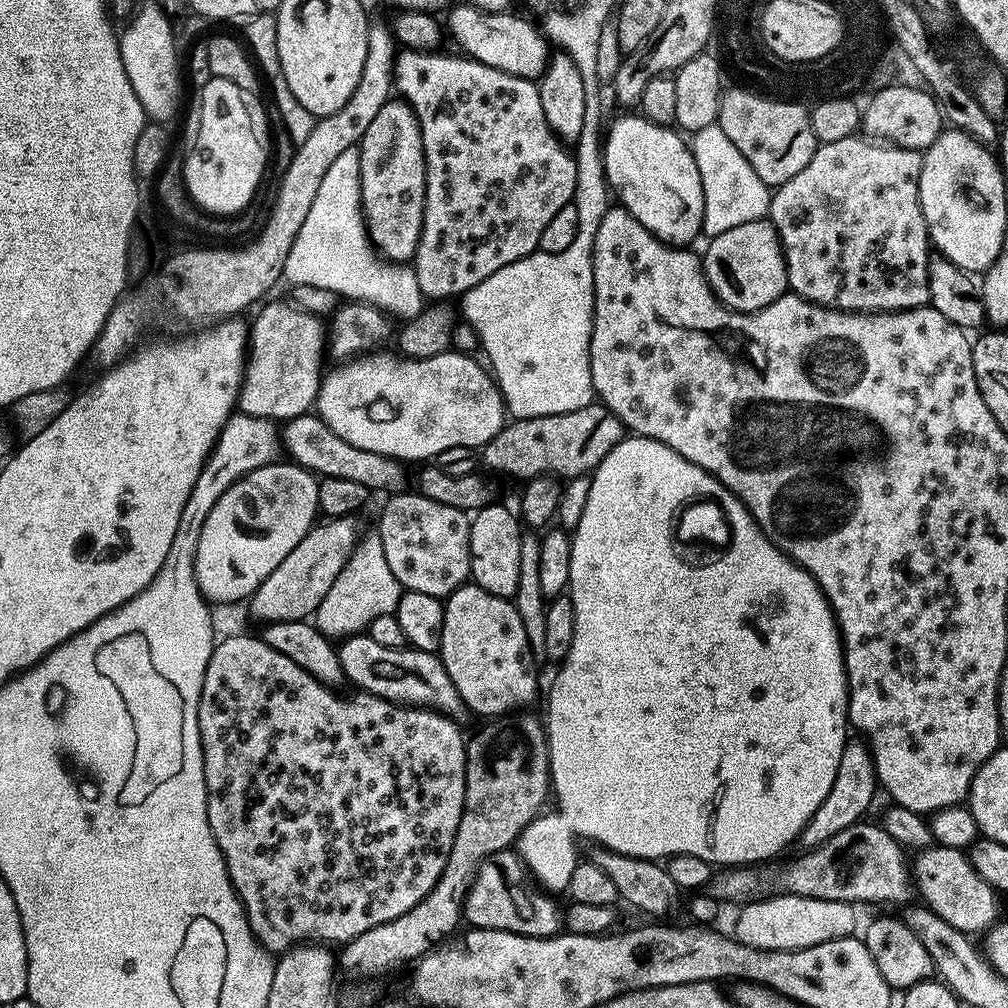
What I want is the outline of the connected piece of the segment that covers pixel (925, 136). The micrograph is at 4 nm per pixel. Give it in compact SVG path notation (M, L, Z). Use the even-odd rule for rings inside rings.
M892 85L874 92L868 108L862 112L862 128L869 137L881 142L897 144L899 148L927 150L945 131L946 119L939 99L927 87Z

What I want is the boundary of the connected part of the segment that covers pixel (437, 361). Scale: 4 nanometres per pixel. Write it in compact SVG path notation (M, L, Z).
M373 350L337 363L336 369L321 379L315 411L326 422L326 426L330 426L338 438L346 438L350 446L374 450L374 454L393 456L401 462L428 462L442 454L442 450L450 450L450 446L483 449L490 438L494 438L494 434L504 428L504 395L500 393L500 386L491 371L483 363L480 365L475 355L449 350L430 358L409 360L401 358L395 351L384 351L388 350Z

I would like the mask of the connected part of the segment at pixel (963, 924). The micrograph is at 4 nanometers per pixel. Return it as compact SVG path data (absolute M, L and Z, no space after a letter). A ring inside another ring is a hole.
M931 846L925 848L914 860L914 884L924 895L923 901L933 912L937 912L942 919L950 922L959 932L969 934L987 933L1001 919L1000 900L1001 893L992 888L978 874L972 861L959 848L941 848Z

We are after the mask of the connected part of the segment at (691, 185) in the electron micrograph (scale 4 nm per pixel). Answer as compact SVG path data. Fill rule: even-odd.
M643 114L635 115L620 116L612 125L607 125L606 135L602 140L604 175L611 191L620 195L619 203L627 208L630 214L634 214L634 218L638 218L638 222L642 222L646 230L650 230L665 244L691 245L691 240L696 235L701 235L704 226L704 191L689 141L675 127L655 124Z

